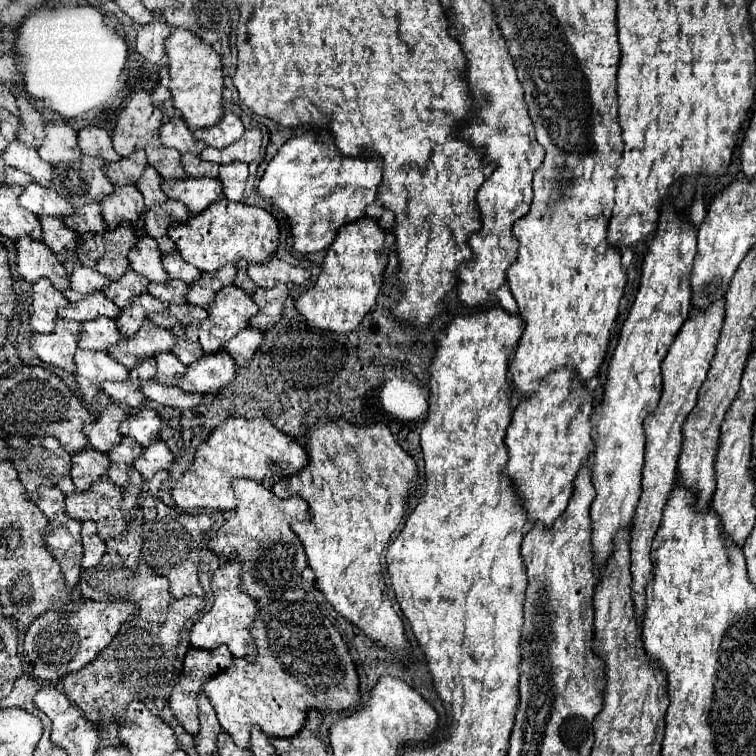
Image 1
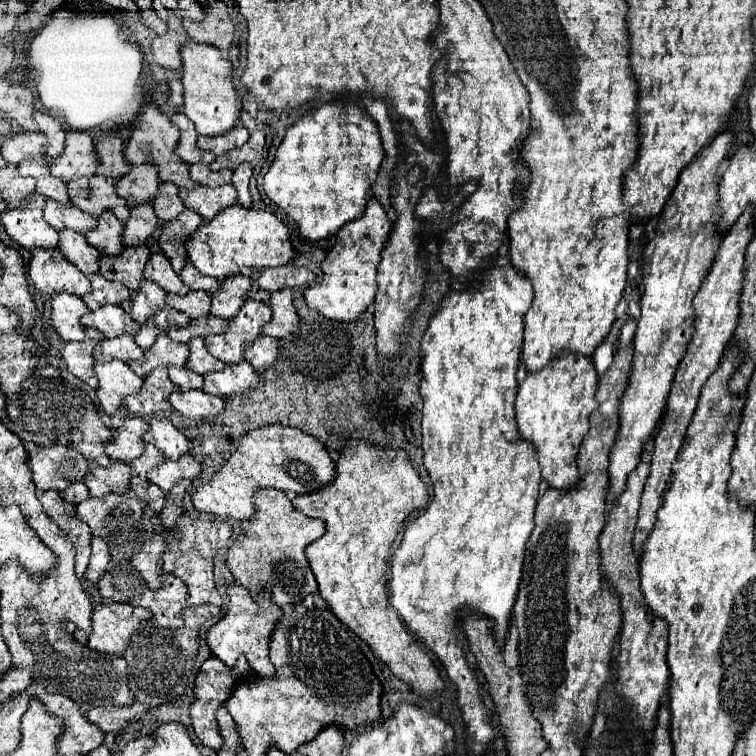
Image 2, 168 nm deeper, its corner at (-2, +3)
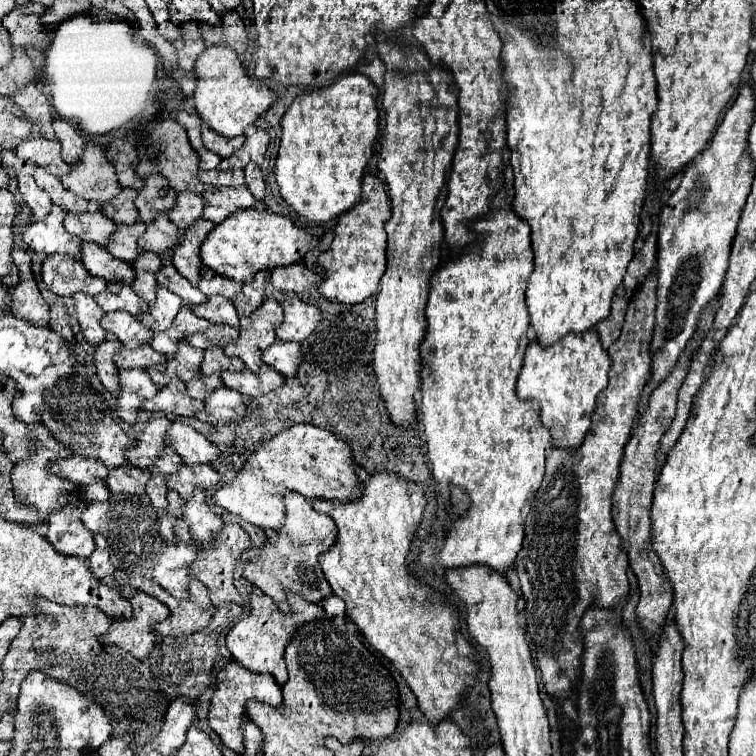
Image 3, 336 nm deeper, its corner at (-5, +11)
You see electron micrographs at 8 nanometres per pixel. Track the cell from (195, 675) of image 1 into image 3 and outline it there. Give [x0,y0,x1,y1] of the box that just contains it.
[208,661,280,753]

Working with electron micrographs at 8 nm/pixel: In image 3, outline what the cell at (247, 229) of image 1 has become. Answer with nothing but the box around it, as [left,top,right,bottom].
[200,209,318,281]

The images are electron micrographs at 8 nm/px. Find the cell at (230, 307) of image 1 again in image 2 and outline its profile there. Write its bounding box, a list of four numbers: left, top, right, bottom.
[205,299,271,363]

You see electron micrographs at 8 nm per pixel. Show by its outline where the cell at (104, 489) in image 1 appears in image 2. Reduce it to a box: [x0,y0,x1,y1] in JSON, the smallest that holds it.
[77,493,145,565]

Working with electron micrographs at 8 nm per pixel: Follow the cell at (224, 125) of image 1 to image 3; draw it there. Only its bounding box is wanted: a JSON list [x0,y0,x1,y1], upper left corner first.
[202,127,246,157]

